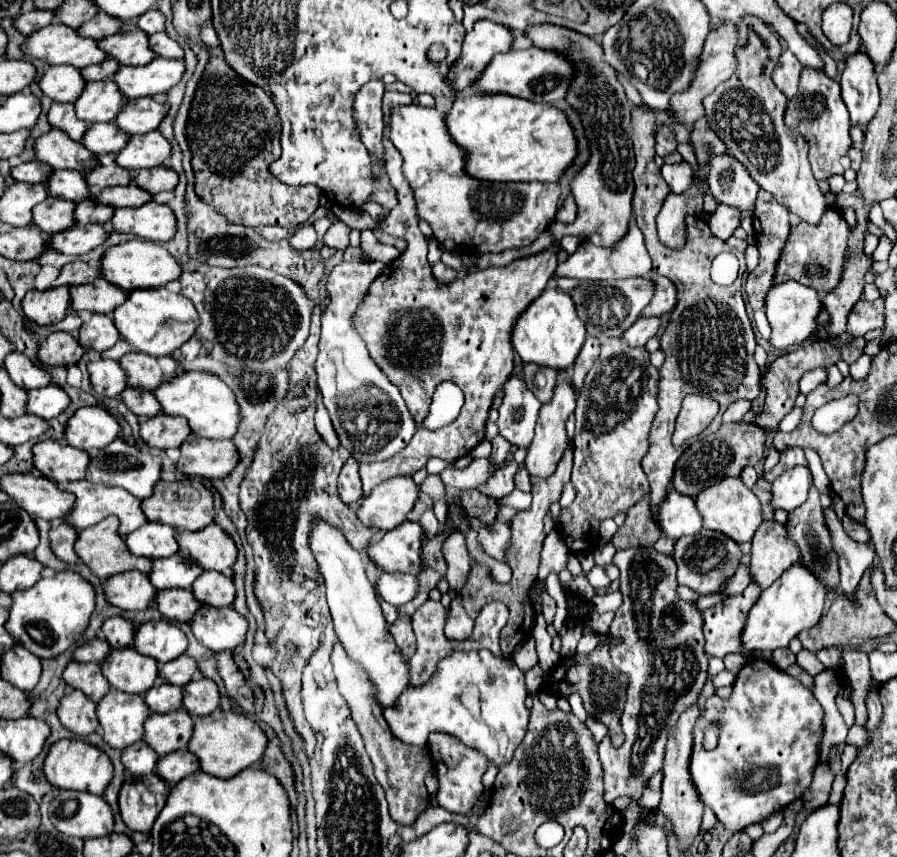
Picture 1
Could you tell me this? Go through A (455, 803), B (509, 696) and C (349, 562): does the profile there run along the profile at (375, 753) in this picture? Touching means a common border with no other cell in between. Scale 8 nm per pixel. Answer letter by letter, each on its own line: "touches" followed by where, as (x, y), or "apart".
A: touches (430, 758)
B: touches (397, 736)
C: touches (363, 671)

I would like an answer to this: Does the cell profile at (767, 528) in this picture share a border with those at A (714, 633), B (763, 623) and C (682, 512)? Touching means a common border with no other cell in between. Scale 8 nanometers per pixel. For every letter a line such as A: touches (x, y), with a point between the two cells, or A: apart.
A: touches (758, 584)
B: touches (780, 575)
C: apart

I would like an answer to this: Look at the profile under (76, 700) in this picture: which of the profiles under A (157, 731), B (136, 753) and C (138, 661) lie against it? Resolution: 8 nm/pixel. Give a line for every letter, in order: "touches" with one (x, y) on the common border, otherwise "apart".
A: apart
B: apart
C: apart

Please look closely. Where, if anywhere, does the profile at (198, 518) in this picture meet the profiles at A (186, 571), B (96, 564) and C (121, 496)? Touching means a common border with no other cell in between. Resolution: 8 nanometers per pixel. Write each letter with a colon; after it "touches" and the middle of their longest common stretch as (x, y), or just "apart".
A: apart
B: apart
C: touches (143, 512)

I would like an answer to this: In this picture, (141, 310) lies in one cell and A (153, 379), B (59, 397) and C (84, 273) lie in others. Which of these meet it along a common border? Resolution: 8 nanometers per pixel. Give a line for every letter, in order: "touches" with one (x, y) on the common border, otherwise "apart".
A: touches (150, 354)
B: apart
C: apart

